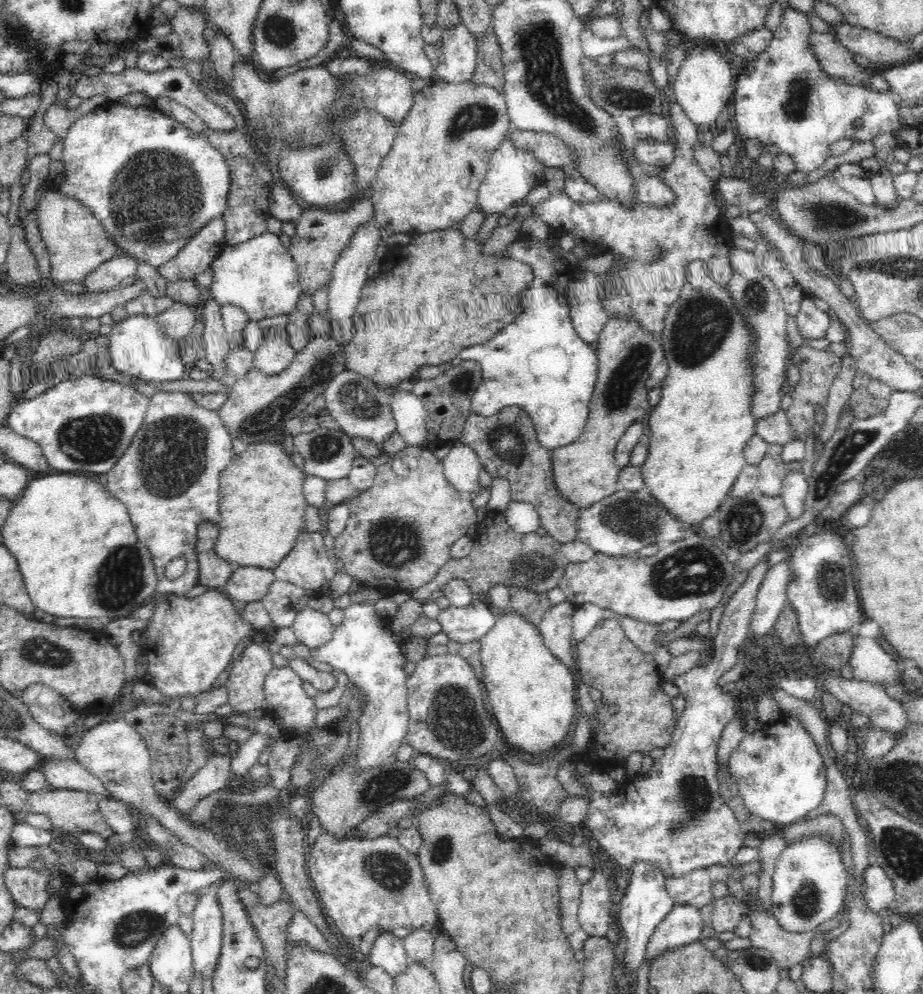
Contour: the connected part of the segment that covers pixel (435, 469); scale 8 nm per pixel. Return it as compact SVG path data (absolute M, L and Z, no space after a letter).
M407 446L404 450L387 456L383 464L377 467L374 484L370 488L363 490L352 498L348 498L346 503L350 507L350 516L342 532L334 537L333 543L338 564L342 566L342 569L346 574L350 575L354 581L362 581L364 586L372 586L373 583L374 586L392 586L392 588L396 588L399 591L414 590L414 592L416 592L437 577L438 572L451 559L450 548L452 548L454 542L466 534L466 530L468 530L471 524L477 522L476 511L474 507L472 507L471 501L469 497L459 493L458 490L450 484L450 481L444 476L443 464L438 461L436 455L432 455L430 449Z

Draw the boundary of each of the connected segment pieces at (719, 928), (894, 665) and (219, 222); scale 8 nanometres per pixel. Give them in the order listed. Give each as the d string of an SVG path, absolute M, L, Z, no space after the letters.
M734 896L713 898L712 902L701 909L705 926L709 926L716 933L734 930L744 914L748 914L748 906Z
M859 634L854 638L854 648L849 658L854 680L873 682L880 687L882 684L900 685L903 670L898 669L899 663L882 648L877 639Z
M224 217L210 219L206 226L200 227L183 244L174 258L157 267L158 274L167 282L195 280L206 268L210 268L216 256L220 254L226 242L224 234L226 234Z

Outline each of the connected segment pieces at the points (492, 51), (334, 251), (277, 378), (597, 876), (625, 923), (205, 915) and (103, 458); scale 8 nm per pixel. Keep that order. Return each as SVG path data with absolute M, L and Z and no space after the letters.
M491 25L481 35L475 36L475 70L472 80L485 83L486 86L502 89L504 84L503 64L501 61L501 45L497 41L496 31Z
M365 197L346 211L324 212L311 207L304 208L300 220L296 220L296 236L292 238L292 246L288 248L290 256L298 265L298 284L302 284L304 292L308 288L314 294L331 279L338 257L348 248L358 229L374 222L374 215L373 202Z
M314 310L308 320L308 330L310 342L297 352L284 372L268 375L252 370L236 377L228 400L217 411L232 439L240 439L247 446L256 442L278 442L280 432L289 420L296 418L320 394L325 394L328 383L346 369L345 348L341 348L331 334L329 312L319 314Z
M602 869L594 870L594 875L582 884L578 919L588 936L605 936L608 925L612 922L610 917L610 909L613 905L611 890L612 883L604 876Z
M636 860L628 875L629 885L621 895L619 921L624 936L626 936L624 968L632 975L637 975L638 967L643 961L647 942L654 929L675 906L674 900L666 888L664 878L665 876L660 869L654 868L643 860Z
M196 910L194 912L194 932L189 938L192 944L191 954L196 960L196 972L202 972L206 978L215 972L216 960L221 954L223 926L216 926L221 910Z
M86 375L48 387L34 398L16 400L8 414L6 426L40 446L47 466L52 472L84 472L85 475L95 476L107 473L117 464L117 460L130 446L133 437L140 431L149 404L150 398L132 386L118 382L102 382L100 378Z

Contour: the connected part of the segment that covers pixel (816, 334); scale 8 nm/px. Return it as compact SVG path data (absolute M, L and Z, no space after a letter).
M809 294L800 304L800 312L795 316L798 331L802 338L824 338L834 319L831 313L818 310L815 297Z

